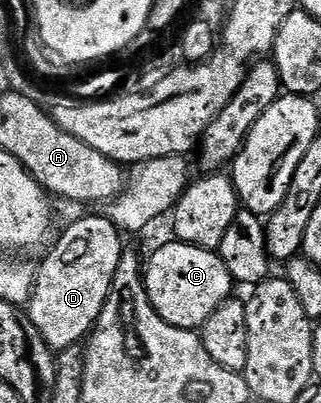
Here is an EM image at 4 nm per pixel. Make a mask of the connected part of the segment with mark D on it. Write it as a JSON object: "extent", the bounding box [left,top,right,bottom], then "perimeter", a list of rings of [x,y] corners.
{"extent":[27,214,123,352],"perimeter":[[[93,214],[90,218],[82,216],[70,221],[68,225],[69,227],[62,232],[61,239],[59,234],[52,243],[53,251],[42,260],[41,267],[36,267],[33,294],[27,303],[28,316],[35,328],[39,328],[39,336],[43,336],[43,340],[55,352],[71,348],[77,343],[84,343],[88,339],[103,312],[105,301],[109,299],[111,284],[115,280],[115,272],[119,268],[119,260],[123,253],[123,234],[117,229],[116,221],[112,217],[100,218],[99,215]]]}

